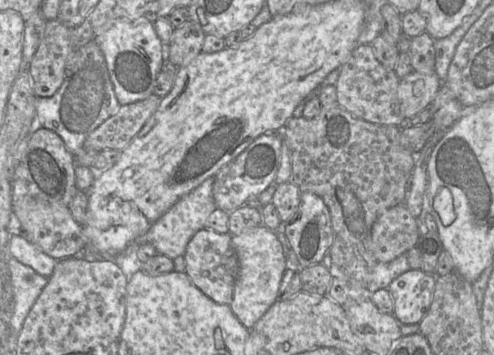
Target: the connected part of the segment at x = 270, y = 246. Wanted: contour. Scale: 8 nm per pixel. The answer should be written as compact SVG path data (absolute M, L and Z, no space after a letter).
M264 225L232 236L232 245L239 262L239 273L229 305L240 323L250 330L279 299L278 290L286 268L286 259L277 233Z

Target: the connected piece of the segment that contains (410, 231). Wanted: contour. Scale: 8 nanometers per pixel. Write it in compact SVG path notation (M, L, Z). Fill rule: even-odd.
M405 203L388 209L372 227L373 253L378 263L389 263L416 247L420 238L417 219L408 211Z

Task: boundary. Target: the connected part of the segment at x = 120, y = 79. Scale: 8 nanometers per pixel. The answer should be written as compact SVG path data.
M119 18L102 26L102 33L94 39L100 47L115 96L120 105L144 100L154 92L157 74L166 58L166 47L156 34L153 22Z

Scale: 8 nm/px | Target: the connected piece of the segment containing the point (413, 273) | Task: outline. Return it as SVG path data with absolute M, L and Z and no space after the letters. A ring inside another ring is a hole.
M408 270L395 278L388 290L393 299L393 315L402 325L419 324L428 313L436 276L423 270ZM403 282L404 286L399 283Z

